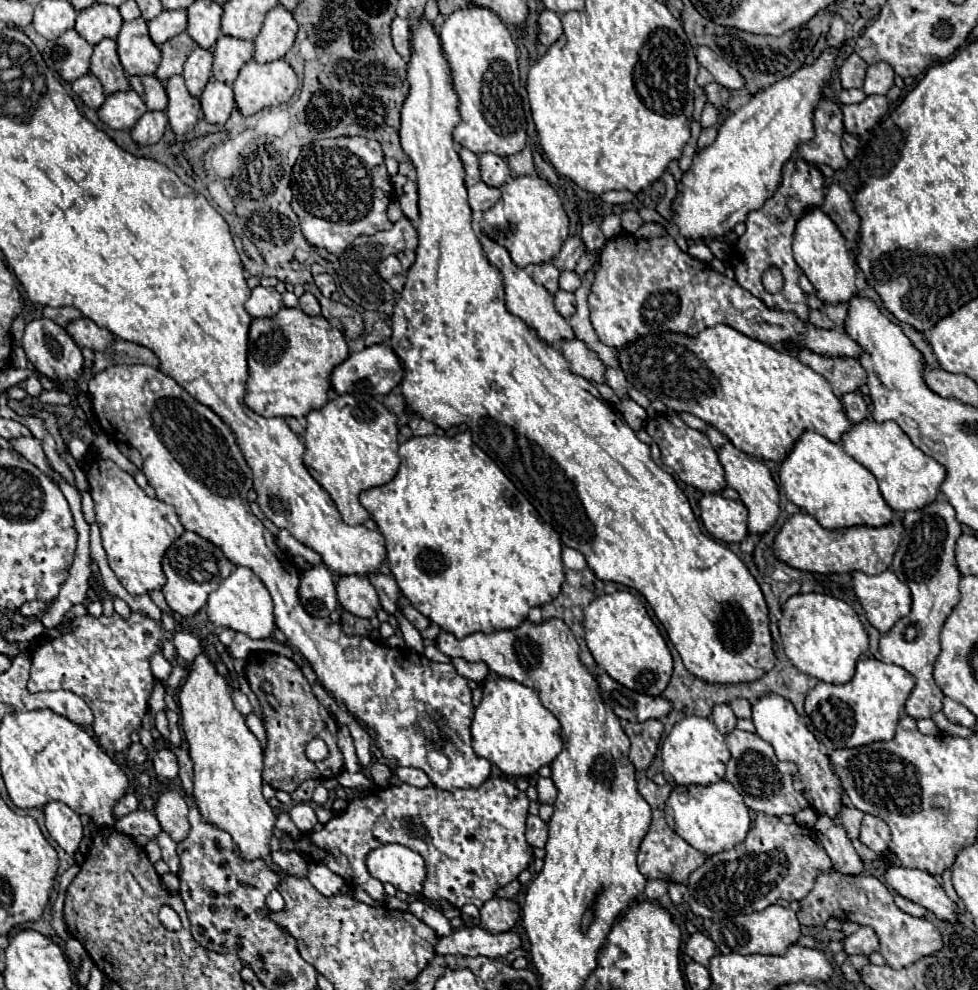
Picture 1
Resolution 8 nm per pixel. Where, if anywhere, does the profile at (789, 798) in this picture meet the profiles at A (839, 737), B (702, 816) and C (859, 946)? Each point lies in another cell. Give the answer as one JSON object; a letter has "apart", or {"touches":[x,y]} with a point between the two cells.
{"A":"apart","B":{"touches":[738,792]},"C":"apart"}

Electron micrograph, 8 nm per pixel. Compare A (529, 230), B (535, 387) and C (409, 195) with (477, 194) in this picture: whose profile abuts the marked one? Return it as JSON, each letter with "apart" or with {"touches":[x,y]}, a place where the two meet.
{"A":{"touches":[495,202]},"B":{"touches":[468,201]},"C":"apart"}

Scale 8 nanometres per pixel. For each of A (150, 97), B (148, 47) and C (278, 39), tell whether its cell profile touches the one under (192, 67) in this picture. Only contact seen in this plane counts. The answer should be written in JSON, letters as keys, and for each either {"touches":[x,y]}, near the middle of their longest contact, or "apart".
{"A":"apart","B":"apart","C":"apart"}

